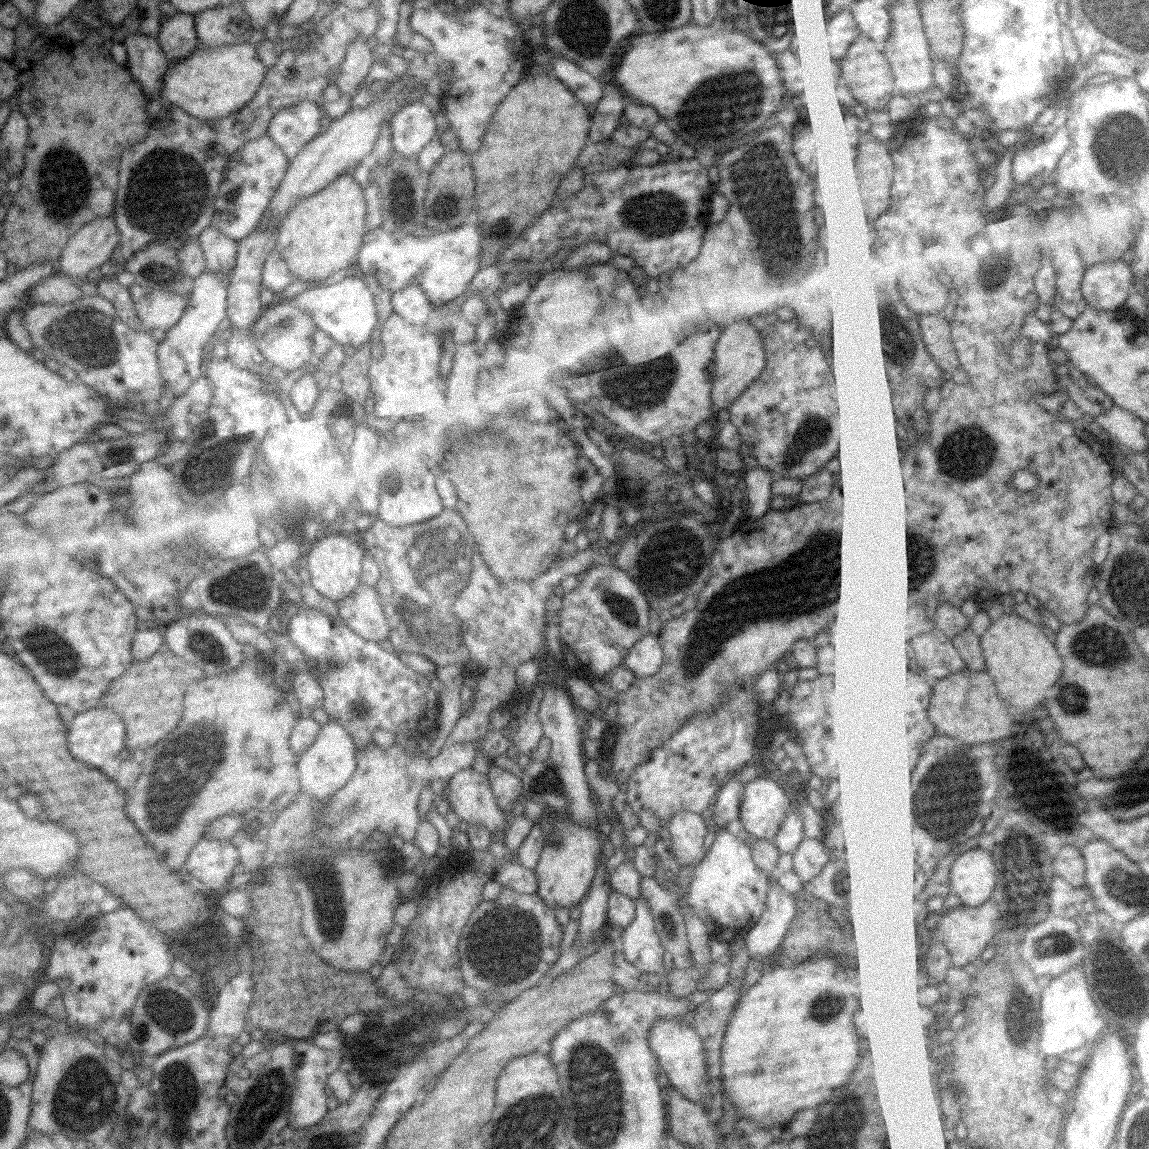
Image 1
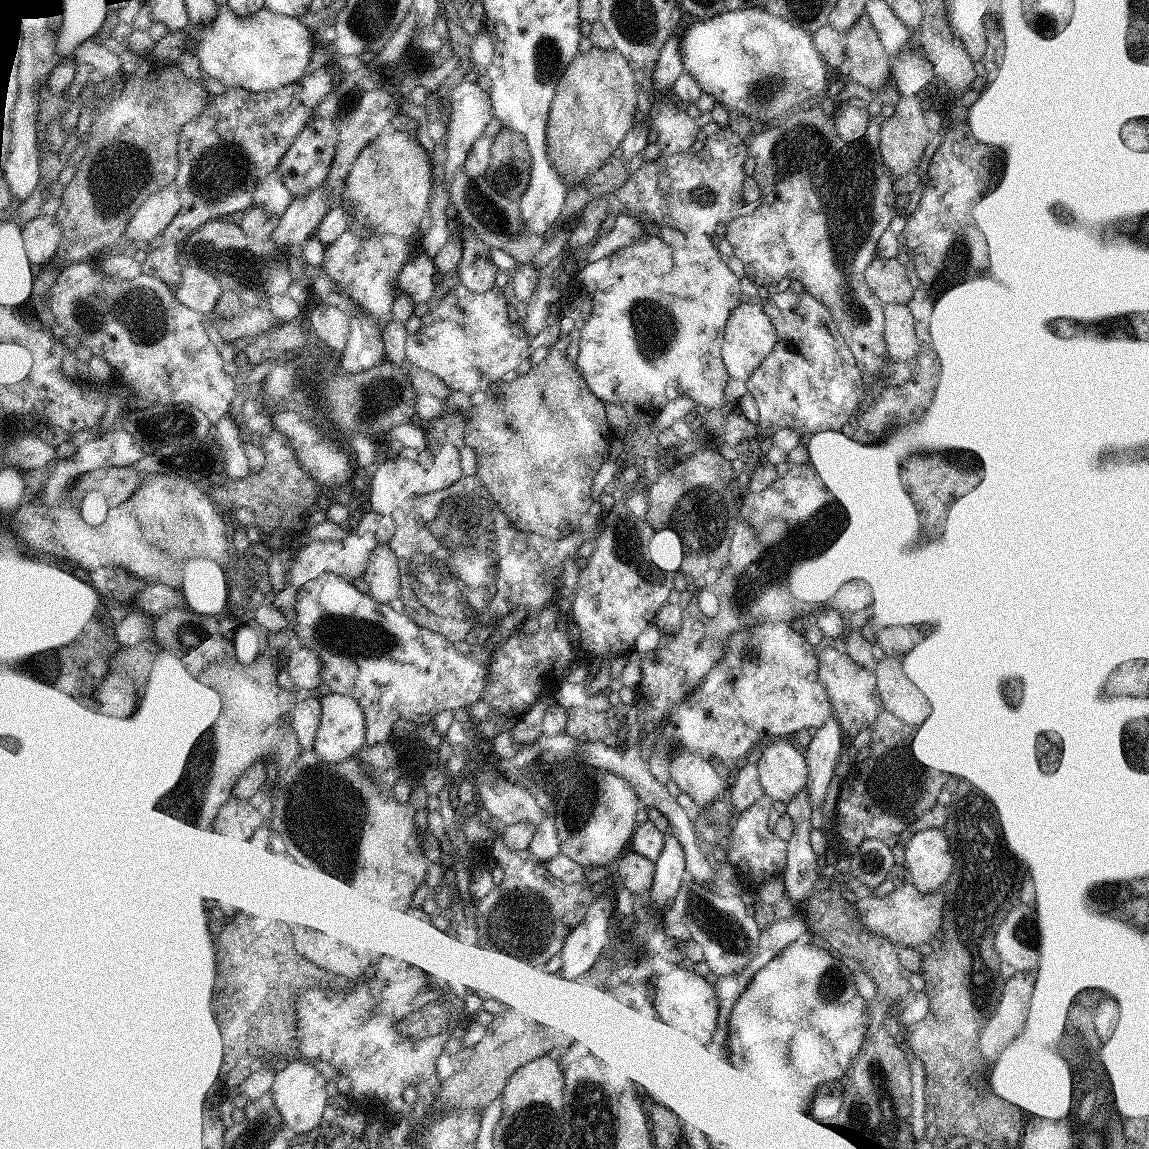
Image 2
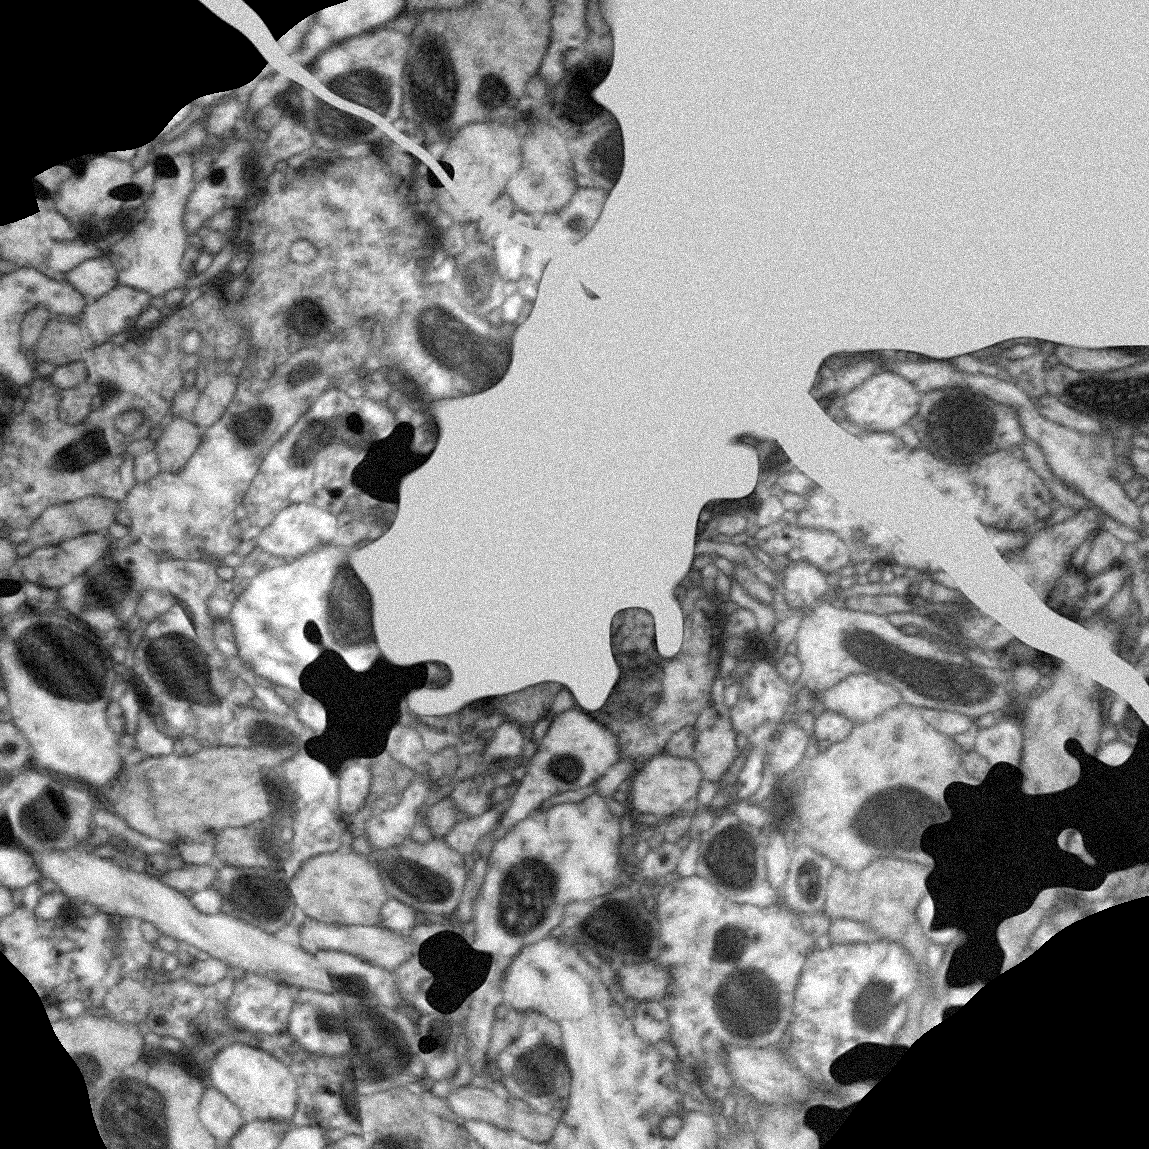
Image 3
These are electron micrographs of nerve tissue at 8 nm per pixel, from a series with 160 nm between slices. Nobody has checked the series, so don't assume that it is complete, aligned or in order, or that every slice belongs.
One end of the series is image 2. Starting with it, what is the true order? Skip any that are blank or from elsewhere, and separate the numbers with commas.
2, 1, 3

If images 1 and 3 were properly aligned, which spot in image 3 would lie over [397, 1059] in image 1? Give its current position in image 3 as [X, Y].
[1114, 460]

